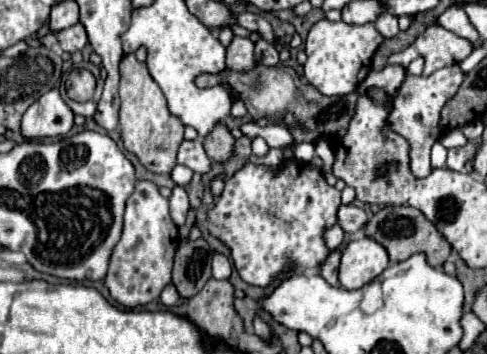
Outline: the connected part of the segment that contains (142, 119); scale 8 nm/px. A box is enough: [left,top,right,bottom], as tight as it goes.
[120,53,184,175]

